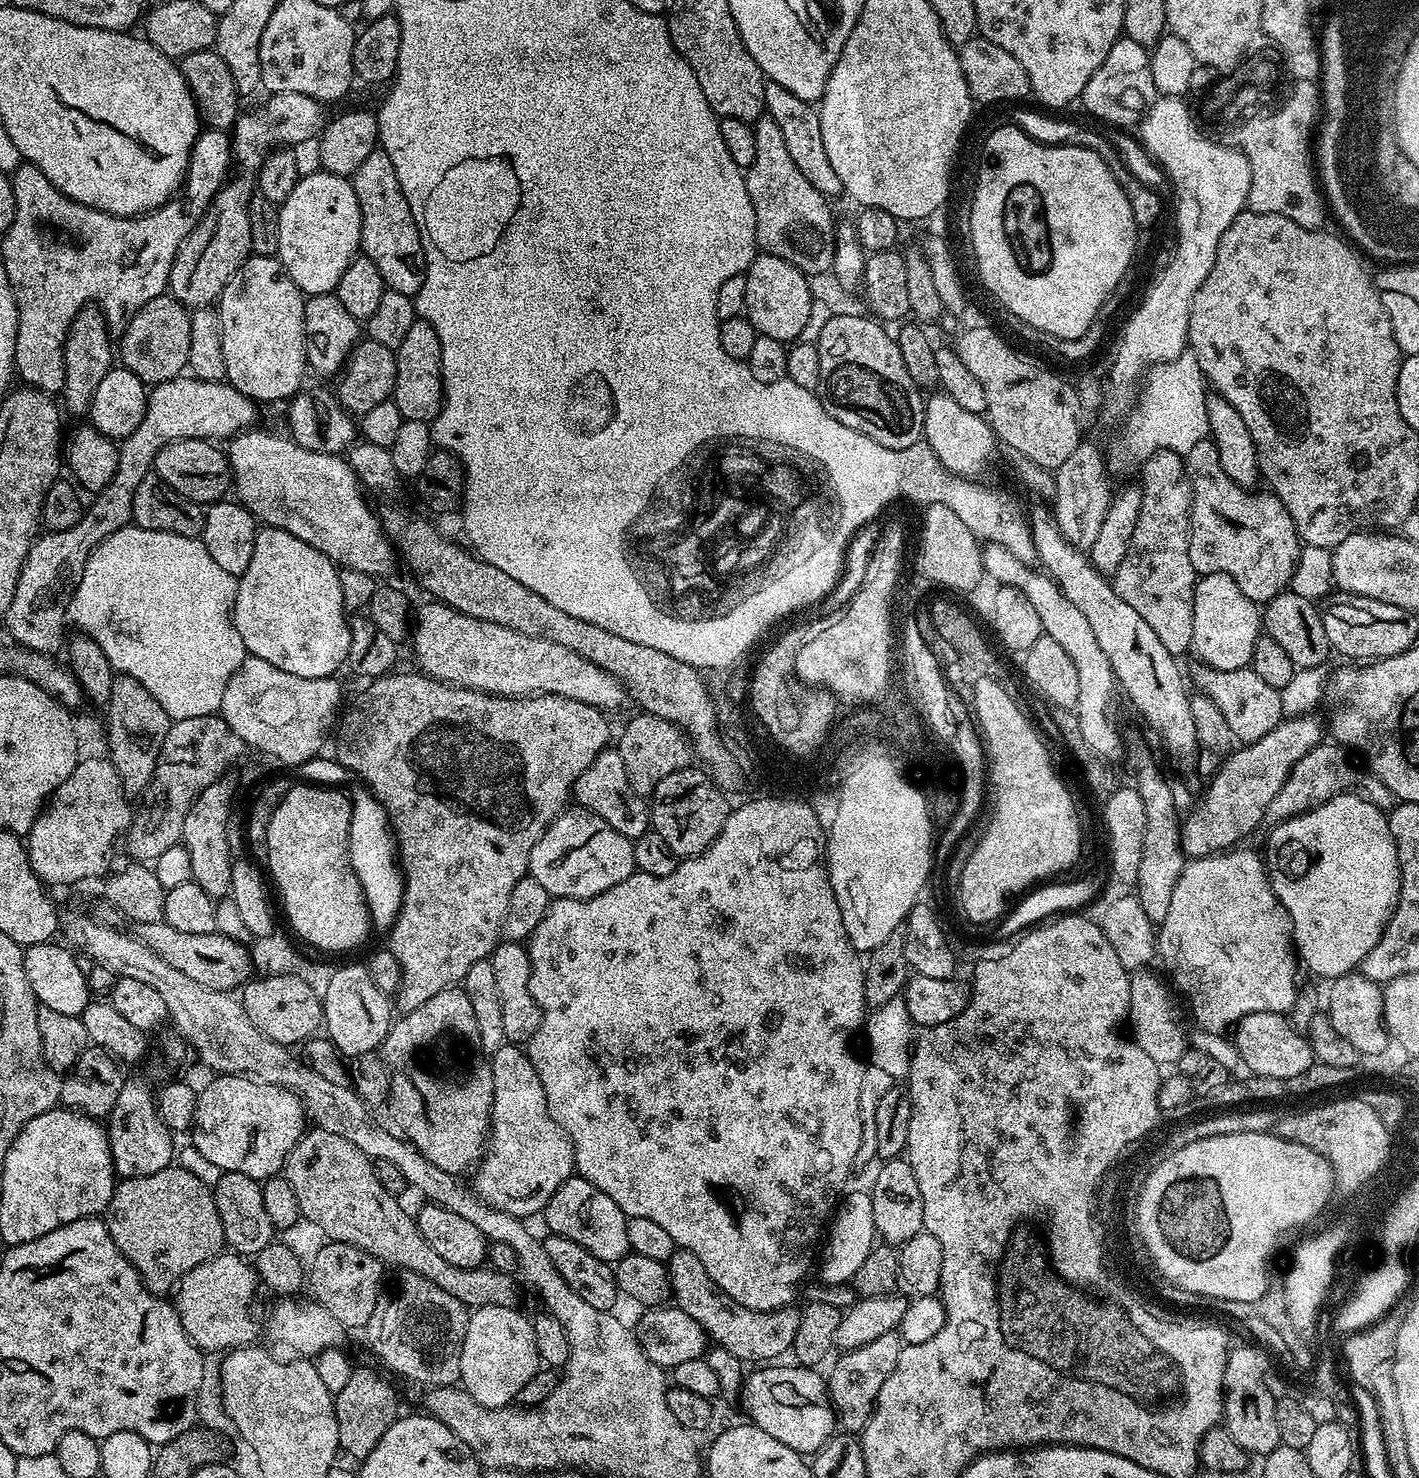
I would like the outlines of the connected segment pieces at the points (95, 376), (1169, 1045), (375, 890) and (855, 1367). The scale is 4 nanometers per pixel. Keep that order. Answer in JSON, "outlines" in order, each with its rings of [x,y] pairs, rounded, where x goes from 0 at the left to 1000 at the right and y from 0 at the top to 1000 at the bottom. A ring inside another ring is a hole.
{"outlines":[[[[60,207],[54,211],[52,218],[48,221],[48,228],[45,232],[45,261],[44,276],[51,281],[63,281],[66,264],[72,259],[72,256],[80,248],[80,227],[73,212],[67,207]]],[[[805,655],[797,658],[796,683],[795,693],[798,703],[803,710],[807,711],[818,721],[829,721],[831,716],[837,709],[837,701],[834,700],[834,691],[829,679],[829,675],[824,665],[817,663],[811,656]]],[[[255,530],[247,536],[248,543],[247,559],[245,562],[245,576],[253,599],[258,608],[259,616],[264,630],[274,630],[283,616],[285,607],[284,591],[280,585],[278,568],[273,558],[273,551],[268,543]]],[[[634,901],[622,903],[622,905],[616,905],[616,908],[610,908],[610,911],[605,911],[602,913],[592,916],[589,924],[582,928],[584,947],[586,948],[591,965],[598,970],[605,970],[609,968],[610,962],[617,950],[619,940],[622,940],[622,935],[627,932],[627,927],[633,922],[633,916],[637,913]]]]}

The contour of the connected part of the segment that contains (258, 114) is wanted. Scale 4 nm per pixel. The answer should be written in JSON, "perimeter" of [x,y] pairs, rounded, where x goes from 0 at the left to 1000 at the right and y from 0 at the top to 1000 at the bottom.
{"perimeter":[[[193,62],[188,67],[184,73],[180,73],[178,76],[173,75],[167,78],[162,89],[166,113],[170,114],[176,120],[181,118],[192,101],[206,99],[215,95],[216,93],[225,93],[230,83],[229,71],[216,64]]]}

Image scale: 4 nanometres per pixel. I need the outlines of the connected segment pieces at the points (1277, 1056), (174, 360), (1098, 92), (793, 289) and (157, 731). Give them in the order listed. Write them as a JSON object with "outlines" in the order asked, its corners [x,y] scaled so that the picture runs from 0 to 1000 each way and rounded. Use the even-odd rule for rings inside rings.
{"outlines":[[[[901,685],[878,686],[870,694],[870,706],[874,719],[882,727],[896,729],[910,729],[920,726],[926,719],[925,708],[921,700],[917,700],[907,687]],[[916,700],[916,701],[915,701]]],[[[116,199],[111,202],[106,202],[106,204],[103,204],[103,207],[97,210],[97,212],[94,212],[93,217],[87,220],[86,227],[87,228],[85,230],[84,228],[83,230],[84,246],[94,253],[97,253],[97,256],[102,261],[109,261],[122,257],[132,250],[134,242],[134,211],[121,200]]],[[[790,24],[789,26],[782,31],[782,37],[779,37],[779,42],[765,55],[764,63],[760,70],[772,81],[779,81],[784,85],[803,85],[809,78],[809,74],[815,68],[816,63],[813,58],[813,53],[810,50],[810,35],[796,25]]],[[[536,172],[524,186],[526,188],[524,213],[527,214],[533,225],[553,231],[563,231],[565,223],[571,217],[572,206],[574,202],[574,198],[569,193],[571,189],[567,184],[562,183],[562,180],[557,180],[557,177],[551,175]]],[[[84,456],[80,459],[77,475],[73,482],[78,507],[76,514],[83,521],[88,536],[95,537],[101,532],[104,534],[108,530],[107,525],[109,528],[111,524],[114,514],[113,508],[123,488],[118,485],[117,480],[111,478],[111,472],[109,472],[109,470],[106,470],[106,467],[100,464],[100,461]]]]}

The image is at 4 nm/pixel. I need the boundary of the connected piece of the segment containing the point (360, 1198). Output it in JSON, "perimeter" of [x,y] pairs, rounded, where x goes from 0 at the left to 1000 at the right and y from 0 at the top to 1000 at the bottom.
{"perimeter":[[[218,763],[201,783],[199,795],[204,800],[207,811],[210,811],[212,823],[224,829],[232,840],[252,843],[252,846],[264,848],[271,857],[277,855],[277,859],[297,862],[297,865],[303,865],[306,870],[311,870],[317,878],[323,878],[331,886],[364,882],[364,867],[359,861],[349,861],[345,857],[317,857],[314,851],[310,850],[293,832],[291,821],[288,821],[281,815],[283,813],[266,800],[264,787],[249,773],[233,767],[233,765]]]}

